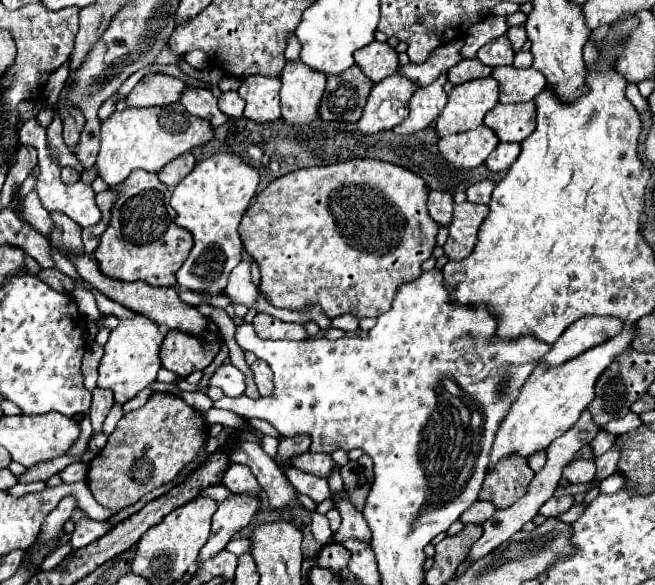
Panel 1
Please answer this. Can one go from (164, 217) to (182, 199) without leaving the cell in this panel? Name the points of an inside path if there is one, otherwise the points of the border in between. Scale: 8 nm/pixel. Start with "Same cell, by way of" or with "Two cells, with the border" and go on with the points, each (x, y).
Two cells, with the border (172, 189), (170, 205), (176, 212), (175, 222), (193, 235), (191, 251), (176, 275), (178, 288)

